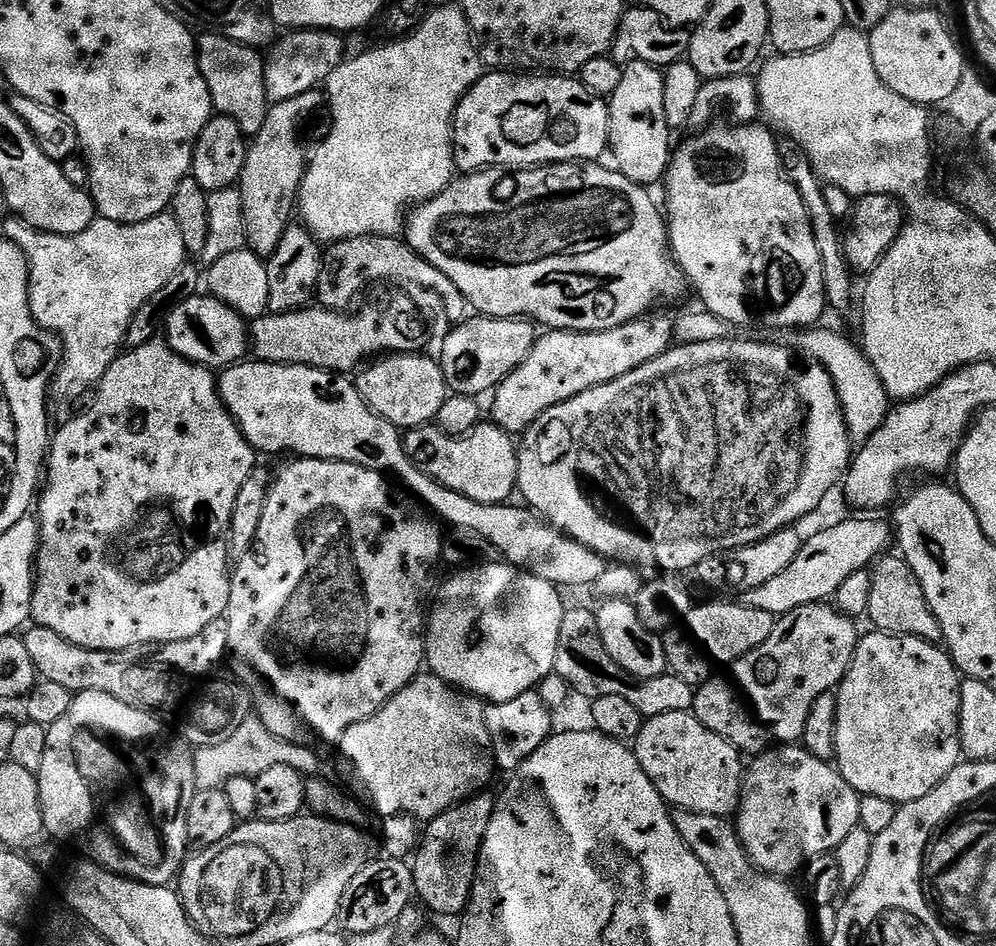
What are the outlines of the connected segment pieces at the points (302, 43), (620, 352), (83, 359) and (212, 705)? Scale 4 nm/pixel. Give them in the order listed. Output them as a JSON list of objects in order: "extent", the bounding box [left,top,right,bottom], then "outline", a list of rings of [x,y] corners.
[{"extent":[264,30,346,104],"outline":[[[292,30],[285,36],[288,36],[285,40],[277,39],[271,45],[264,62],[266,94],[272,104],[286,102],[286,98],[298,98],[298,94],[319,89],[346,56],[344,44],[340,41],[343,39],[334,32]]]},{"extent":[491,311,674,434],"outline":[[[653,311],[651,314],[641,316],[639,320],[631,320],[614,330],[602,330],[601,332],[558,332],[552,330],[544,334],[548,336],[541,335],[537,339],[534,350],[530,350],[526,362],[522,362],[522,366],[515,368],[491,393],[491,423],[498,425],[503,432],[523,434],[539,416],[546,414],[546,410],[550,410],[556,404],[566,402],[591,388],[614,382],[618,378],[638,370],[638,366],[658,358],[674,344],[674,320],[664,312],[667,311]]]},{"extent":[3,214,189,400],"outline":[[[171,214],[155,216],[146,222],[138,222],[137,224],[119,224],[113,220],[98,218],[93,224],[86,226],[86,230],[82,230],[82,234],[74,234],[73,236],[39,232],[36,228],[30,228],[24,220],[8,218],[8,221],[4,224],[3,235],[15,242],[22,250],[24,257],[28,259],[28,297],[30,298],[30,310],[33,318],[39,322],[45,332],[55,334],[62,345],[60,366],[56,369],[50,385],[51,395],[55,399],[57,396],[60,400],[76,400],[87,388],[92,390],[99,385],[100,380],[106,374],[106,370],[116,361],[116,357],[121,355],[122,349],[125,347],[126,330],[130,326],[134,314],[138,314],[138,310],[142,310],[142,306],[146,306],[146,302],[150,302],[150,298],[154,298],[154,294],[158,294],[158,290],[162,290],[162,286],[166,286],[166,282],[170,282],[170,278],[174,278],[174,274],[178,274],[178,270],[184,267],[186,257],[189,255],[182,242],[182,230],[178,230],[178,222]]]},{"extent":[22,618,254,748],"outline":[[[224,618],[210,622],[202,634],[194,634],[194,638],[182,642],[117,652],[74,646],[66,642],[66,638],[54,634],[54,630],[35,626],[29,627],[22,639],[40,680],[66,686],[73,694],[90,690],[110,694],[118,698],[118,702],[126,702],[126,706],[149,712],[196,748],[226,742],[226,738],[232,737],[234,730],[246,722],[254,708],[248,689],[236,679],[226,663],[228,621]]]}]

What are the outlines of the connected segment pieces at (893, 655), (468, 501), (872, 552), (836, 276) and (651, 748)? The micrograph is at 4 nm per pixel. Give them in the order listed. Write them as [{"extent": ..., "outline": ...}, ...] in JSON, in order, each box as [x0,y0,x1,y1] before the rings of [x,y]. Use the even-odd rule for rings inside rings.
[{"extent":[835,630,961,806],"outline":[[[872,630],[861,635],[859,644],[856,645],[856,653],[850,662],[848,672],[840,684],[836,697],[838,698],[838,718],[836,719],[836,758],[835,767],[840,769],[842,778],[859,792],[861,796],[873,796],[874,798],[886,798],[899,806],[910,802],[914,798],[922,798],[934,790],[950,774],[953,766],[961,763],[960,751],[960,686],[961,673],[957,672],[956,665],[952,663],[951,656],[943,647],[937,646],[933,641],[914,638],[913,636],[894,636],[891,632]]]},{"extent":[218,358,606,590],"outline":[[[252,358],[247,362],[223,369],[218,376],[218,387],[226,410],[236,419],[237,426],[257,453],[292,452],[288,454],[296,458],[337,460],[362,466],[366,470],[374,470],[395,481],[409,497],[419,501],[437,521],[445,525],[448,523],[449,529],[470,530],[486,538],[486,542],[497,548],[507,563],[521,572],[529,572],[531,576],[555,584],[561,590],[584,588],[587,584],[599,585],[603,581],[606,571],[604,557],[582,546],[578,541],[571,540],[569,536],[548,523],[544,517],[536,515],[524,506],[515,508],[515,503],[512,502],[506,504],[474,502],[474,498],[466,498],[458,494],[458,490],[450,490],[442,486],[442,482],[434,482],[434,478],[422,474],[420,467],[406,454],[401,429],[386,422],[386,418],[374,414],[367,402],[358,394],[355,383],[347,375],[324,372],[320,368],[307,368],[301,364],[267,364],[265,360]]]},{"extent":[742,518,894,618],"outline":[[[847,518],[832,530],[825,530],[822,534],[803,541],[798,550],[798,558],[794,558],[794,562],[790,562],[782,574],[770,578],[770,582],[762,582],[762,586],[743,593],[742,602],[748,608],[766,610],[766,614],[779,618],[802,606],[831,601],[838,586],[842,586],[850,574],[865,571],[885,555],[891,549],[888,547],[893,547],[893,544],[894,528],[891,523]]]},{"extent":[776,139,854,312],"outline":[[[781,139],[777,143],[776,149],[780,155],[786,178],[796,187],[798,194],[802,194],[802,206],[806,206],[806,214],[810,218],[810,226],[814,230],[814,243],[818,245],[818,254],[822,254],[822,282],[827,307],[829,309],[837,308],[838,311],[844,312],[852,304],[854,273],[844,262],[842,228],[826,206],[825,185],[822,183],[820,175],[814,170],[814,166],[808,161],[807,156],[791,140]]]},{"extent":[634,712,746,818],"outline":[[[692,712],[647,717],[634,741],[634,751],[642,770],[646,770],[646,778],[654,782],[654,790],[658,790],[658,794],[662,794],[673,809],[725,818],[731,817],[739,809],[746,787],[746,764],[740,761],[742,753],[726,738],[714,734],[714,730],[710,730]]]}]

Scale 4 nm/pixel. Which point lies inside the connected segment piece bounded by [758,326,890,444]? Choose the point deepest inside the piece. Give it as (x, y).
(865, 402)

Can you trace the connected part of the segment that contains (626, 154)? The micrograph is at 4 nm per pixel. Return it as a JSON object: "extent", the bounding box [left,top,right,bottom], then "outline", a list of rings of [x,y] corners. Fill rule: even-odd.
{"extent":[607,60,670,186],"outline":[[[635,60],[623,65],[622,83],[618,90],[607,101],[608,106],[608,147],[610,156],[616,159],[615,167],[630,182],[652,186],[652,183],[663,181],[664,173],[668,170],[670,147],[668,148],[668,135],[670,129],[666,122],[666,106],[662,103],[662,86],[664,85],[663,71],[655,64],[647,64]]]}

